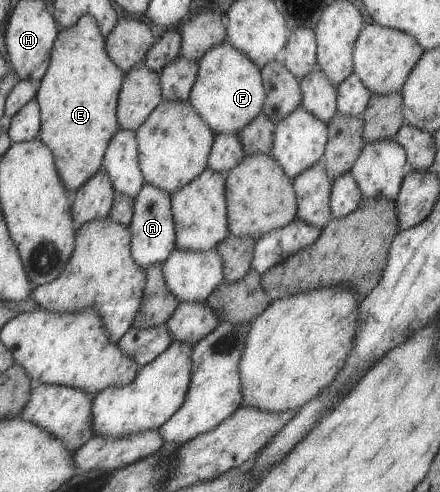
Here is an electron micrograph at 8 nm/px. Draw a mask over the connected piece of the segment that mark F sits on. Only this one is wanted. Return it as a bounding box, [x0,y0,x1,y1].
[189,42,266,135]

